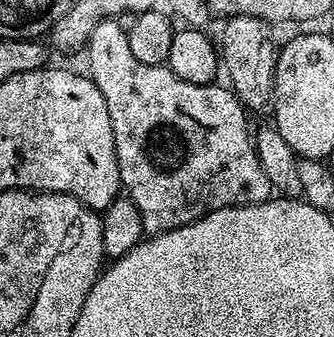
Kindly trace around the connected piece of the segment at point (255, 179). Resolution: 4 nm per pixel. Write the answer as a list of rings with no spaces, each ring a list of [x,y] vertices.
[[[106,19],[97,24],[95,31],[91,31],[89,44],[84,50],[83,56],[89,60],[87,75],[93,80],[95,87],[99,87],[99,95],[103,95],[103,103],[107,103],[107,115],[111,115],[111,131],[115,135],[115,155],[119,163],[121,184],[124,192],[133,200],[135,207],[143,215],[143,227],[146,234],[156,235],[178,229],[191,224],[192,221],[198,221],[200,217],[205,217],[211,211],[219,211],[232,205],[258,205],[270,200],[269,180],[267,175],[263,175],[263,167],[257,158],[257,146],[251,136],[251,129],[249,133],[249,121],[245,118],[247,110],[231,88],[225,85],[223,87],[221,83],[212,85],[187,83],[176,77],[170,71],[168,64],[148,65],[147,63],[139,63],[139,59],[135,59],[135,55],[131,55],[131,47],[127,43],[127,32],[119,27],[119,23],[115,19]]]

